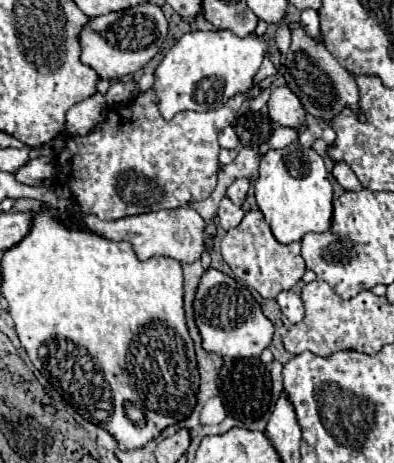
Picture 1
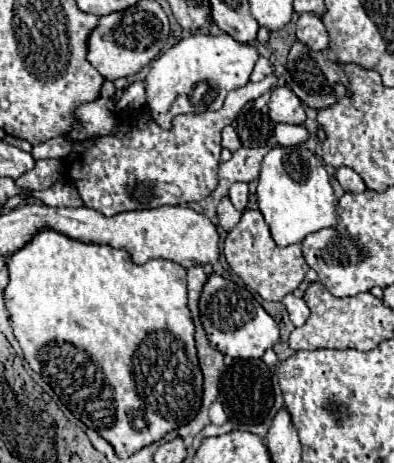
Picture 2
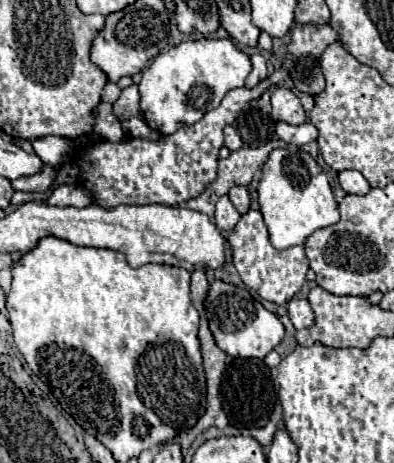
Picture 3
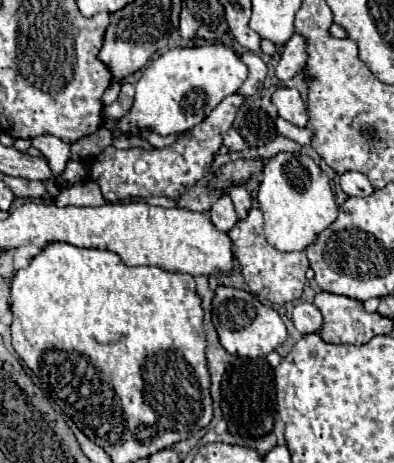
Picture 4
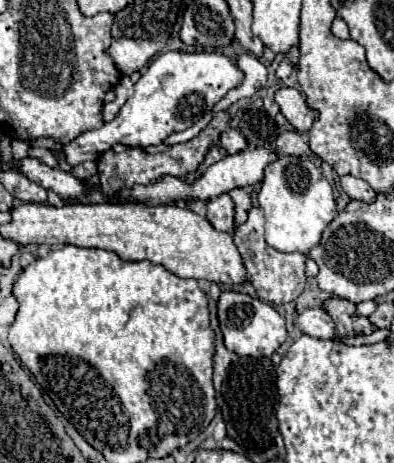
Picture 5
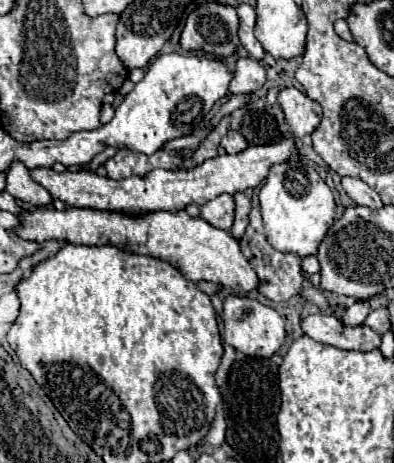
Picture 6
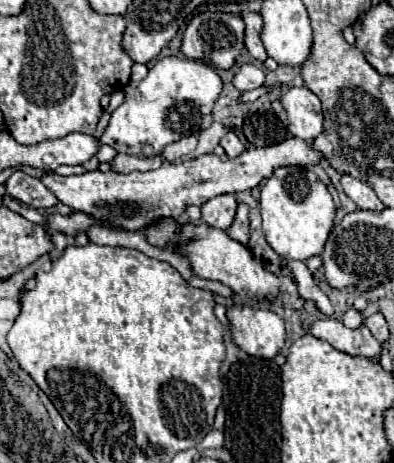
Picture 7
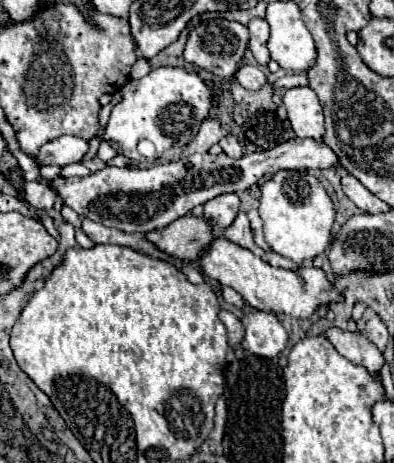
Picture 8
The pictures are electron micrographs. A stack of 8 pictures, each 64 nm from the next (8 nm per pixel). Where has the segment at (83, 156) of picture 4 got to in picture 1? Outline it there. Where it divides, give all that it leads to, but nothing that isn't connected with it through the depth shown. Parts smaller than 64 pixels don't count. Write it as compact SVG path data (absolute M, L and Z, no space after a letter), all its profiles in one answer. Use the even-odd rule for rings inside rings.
M228 30L216 32L188 32L184 34L164 56L154 70L154 94L158 98L158 110L164 120L172 120L174 114L184 110L218 110L236 92L246 92L254 74L258 72L266 54L266 40L250 34L238 38Z

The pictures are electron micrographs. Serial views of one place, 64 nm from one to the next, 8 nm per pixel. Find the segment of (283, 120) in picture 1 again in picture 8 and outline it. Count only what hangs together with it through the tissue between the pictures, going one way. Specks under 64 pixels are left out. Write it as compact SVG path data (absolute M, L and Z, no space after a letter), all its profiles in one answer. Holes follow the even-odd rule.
M290 88L284 92L284 106L292 130L300 138L320 140L324 136L324 114L312 88Z

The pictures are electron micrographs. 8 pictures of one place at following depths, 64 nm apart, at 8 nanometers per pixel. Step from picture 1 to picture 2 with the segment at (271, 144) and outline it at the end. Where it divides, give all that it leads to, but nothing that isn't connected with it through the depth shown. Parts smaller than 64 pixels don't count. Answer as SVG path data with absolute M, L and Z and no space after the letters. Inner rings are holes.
M276 124L274 136L280 146L298 146L308 140L308 130L304 126L292 126L292 124Z

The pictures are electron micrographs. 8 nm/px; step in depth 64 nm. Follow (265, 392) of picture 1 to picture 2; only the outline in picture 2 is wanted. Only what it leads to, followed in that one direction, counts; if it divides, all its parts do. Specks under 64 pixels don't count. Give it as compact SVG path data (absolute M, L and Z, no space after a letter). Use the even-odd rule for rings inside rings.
M234 360L222 372L222 404L226 406L228 422L224 426L208 426L200 432L202 438L218 436L232 430L246 430L258 436L266 436L270 428L270 410L274 404L274 390L272 390L272 372L262 360Z

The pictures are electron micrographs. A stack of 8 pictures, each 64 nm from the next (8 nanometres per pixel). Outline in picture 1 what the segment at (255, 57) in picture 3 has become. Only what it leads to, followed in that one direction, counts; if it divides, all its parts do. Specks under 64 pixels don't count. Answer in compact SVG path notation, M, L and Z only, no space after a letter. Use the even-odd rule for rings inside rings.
M264 58L264 62L262 62L260 70L258 70L258 72L256 72L256 76L254 76L254 82L262 82L264 78L274 76L274 74L278 74L278 70L276 70L276 68L274 68L274 64L270 62L270 58Z

